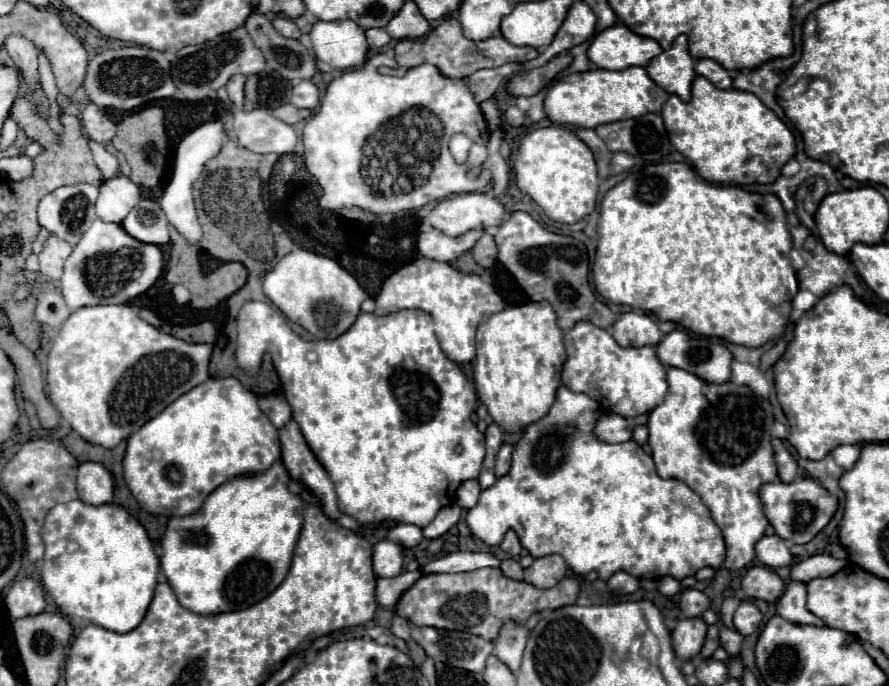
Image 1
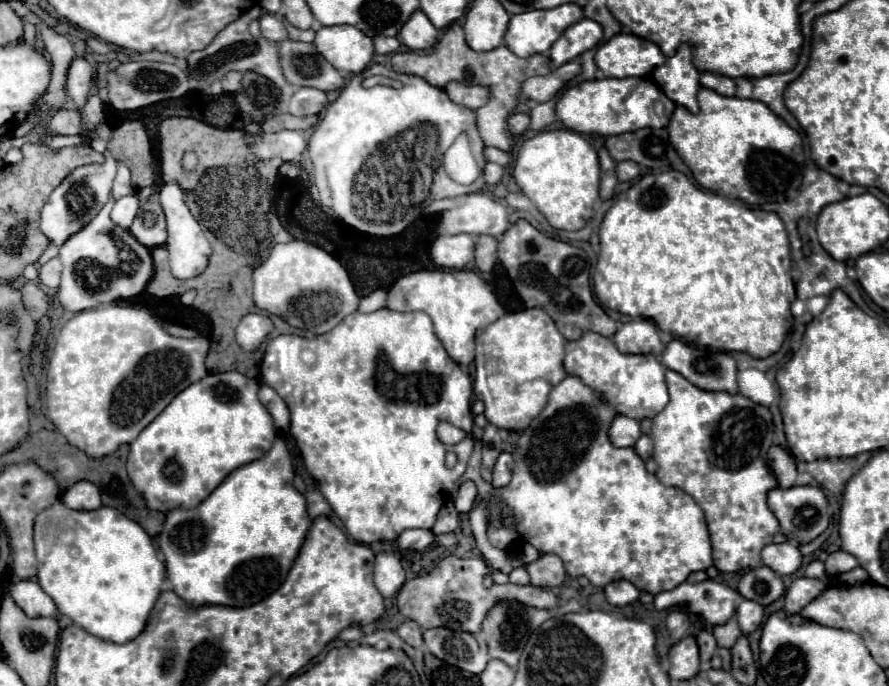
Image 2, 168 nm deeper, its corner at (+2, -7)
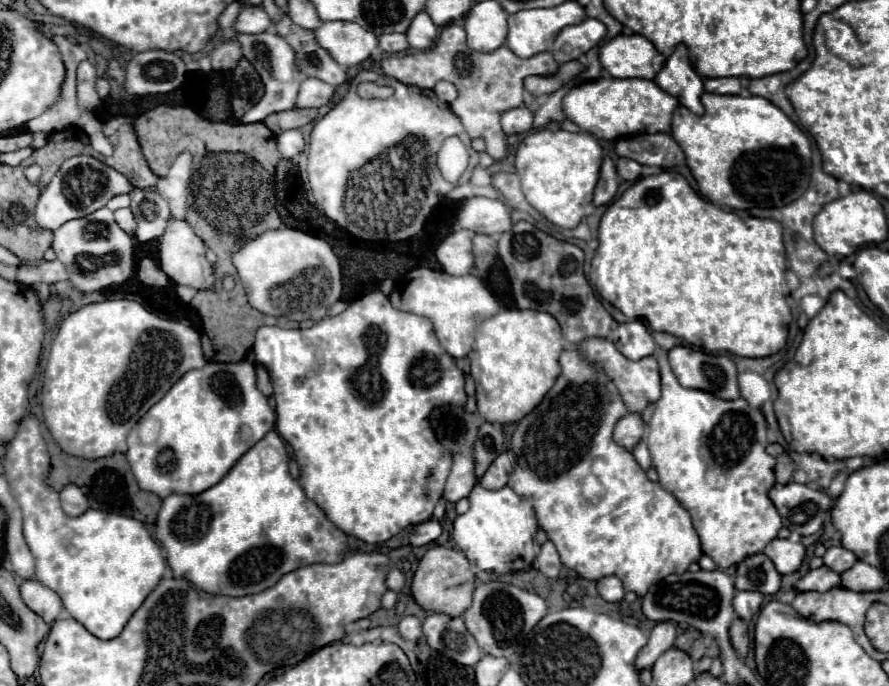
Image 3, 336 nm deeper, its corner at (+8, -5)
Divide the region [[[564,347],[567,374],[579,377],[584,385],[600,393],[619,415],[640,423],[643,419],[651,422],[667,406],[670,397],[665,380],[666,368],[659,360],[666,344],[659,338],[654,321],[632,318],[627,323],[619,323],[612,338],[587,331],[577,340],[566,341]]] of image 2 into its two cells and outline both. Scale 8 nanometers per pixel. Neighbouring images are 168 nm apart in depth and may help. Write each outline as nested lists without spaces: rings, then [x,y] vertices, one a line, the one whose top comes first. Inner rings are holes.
[[[632,318],[627,323],[619,323],[612,340],[616,349],[624,354],[651,354],[660,357],[666,347],[659,338],[654,321],[644,318]]]
[[[587,331],[577,340],[568,340],[564,345],[564,367],[568,375],[579,377],[584,385],[600,393],[604,401],[619,415],[630,417],[640,423],[651,422],[669,401],[665,380],[665,366],[659,357],[651,354],[624,354],[616,349],[612,338]]]

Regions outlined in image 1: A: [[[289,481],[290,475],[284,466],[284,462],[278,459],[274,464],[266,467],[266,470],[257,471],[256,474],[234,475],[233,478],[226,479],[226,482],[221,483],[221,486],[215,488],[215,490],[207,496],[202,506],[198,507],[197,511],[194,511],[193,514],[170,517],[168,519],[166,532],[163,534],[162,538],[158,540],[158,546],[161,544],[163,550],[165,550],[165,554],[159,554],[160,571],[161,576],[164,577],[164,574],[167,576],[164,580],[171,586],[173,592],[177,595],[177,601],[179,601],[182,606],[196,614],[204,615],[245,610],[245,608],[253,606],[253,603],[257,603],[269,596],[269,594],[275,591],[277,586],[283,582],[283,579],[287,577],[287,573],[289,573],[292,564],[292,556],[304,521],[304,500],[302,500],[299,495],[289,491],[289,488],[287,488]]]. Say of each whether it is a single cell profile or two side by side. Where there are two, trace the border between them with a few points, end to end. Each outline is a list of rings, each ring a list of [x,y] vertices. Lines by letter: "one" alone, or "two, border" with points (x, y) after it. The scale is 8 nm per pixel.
A: one

